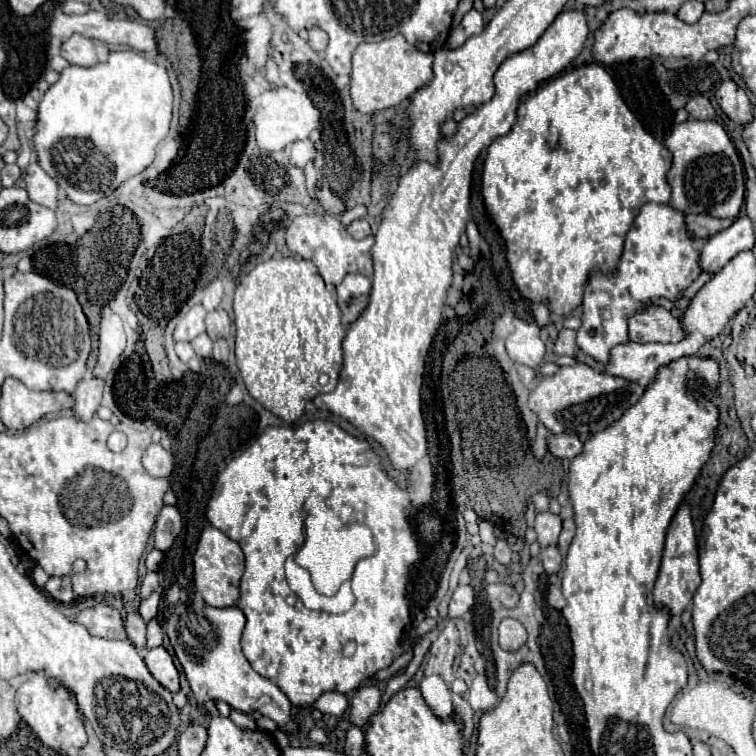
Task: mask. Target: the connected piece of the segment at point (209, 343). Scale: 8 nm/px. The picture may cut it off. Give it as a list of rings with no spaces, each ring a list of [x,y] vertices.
[[[203,332],[203,334],[199,334],[193,342],[193,348],[195,348],[195,352],[201,356],[201,358],[207,358],[207,356],[211,356],[211,350],[213,350],[213,340]]]

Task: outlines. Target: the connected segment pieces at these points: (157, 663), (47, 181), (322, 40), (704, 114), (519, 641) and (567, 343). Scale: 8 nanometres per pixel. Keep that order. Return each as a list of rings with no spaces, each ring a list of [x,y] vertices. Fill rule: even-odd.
[[[163,646],[147,650],[145,664],[147,664],[149,672],[155,676],[155,680],[159,684],[163,684],[171,692],[179,692],[179,688],[181,688],[179,686],[179,672],[177,672],[177,668],[173,664],[171,654]]]
[[[29,164],[27,170],[23,172],[23,176],[25,176],[25,182],[27,182],[29,198],[33,202],[41,204],[41,206],[57,210],[57,206],[59,206],[57,182],[39,164]]]
[[[311,28],[309,30],[309,46],[315,50],[315,52],[325,52],[327,48],[327,34],[319,28]]]
[[[693,96],[685,104],[685,110],[687,110],[689,118],[697,118],[697,120],[715,120],[715,116],[717,116],[711,102],[705,96]]]
[[[505,618],[499,626],[499,644],[503,650],[519,650],[527,640],[527,632],[521,622]]]
[[[561,328],[559,330],[559,336],[555,340],[555,354],[557,356],[577,356],[577,344],[575,344],[575,330],[567,330],[567,328]]]

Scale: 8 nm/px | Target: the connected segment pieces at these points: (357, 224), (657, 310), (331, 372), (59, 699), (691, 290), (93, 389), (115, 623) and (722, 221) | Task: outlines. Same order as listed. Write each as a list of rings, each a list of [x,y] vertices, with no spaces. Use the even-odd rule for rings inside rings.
[[[353,220],[349,226],[347,226],[347,232],[353,236],[353,238],[365,238],[365,236],[369,236],[371,234],[371,228],[369,228],[369,224],[365,222],[365,220]]]
[[[663,306],[649,308],[629,318],[629,340],[647,344],[647,342],[667,342],[675,344],[685,338],[685,328],[679,318],[675,318]]]
[[[285,241],[281,252],[251,270],[235,290],[235,354],[241,376],[249,394],[275,416],[293,424],[301,418],[305,404],[321,392],[331,392],[337,386],[341,370],[341,342],[345,338],[341,324],[341,310],[337,308],[336,287],[327,286],[315,264],[301,258],[289,258]]]
[[[35,672],[19,690],[15,696],[17,702],[17,710],[21,714],[21,718],[29,724],[29,728],[43,740],[43,744],[47,744],[49,748],[65,754],[69,748],[81,748],[87,742],[87,734],[85,734],[85,726],[83,726],[83,718],[75,708],[75,702],[71,698],[71,694],[67,690],[51,690],[47,686],[47,680],[43,676],[43,672]]]
[[[701,272],[701,276],[699,276],[699,278],[697,278],[697,280],[695,280],[695,282],[693,282],[685,292],[683,292],[683,296],[693,298],[693,296],[695,296],[695,294],[697,294],[697,292],[699,292],[699,290],[701,290],[701,288],[711,280],[711,278],[713,278],[711,272]]]
[[[101,378],[81,380],[73,396],[75,396],[75,414],[85,422],[91,420],[103,396],[103,380]]]
[[[97,604],[75,614],[75,622],[83,624],[93,636],[123,640],[125,638],[125,622],[117,608],[109,604]]]
[[[687,214],[685,224],[693,238],[709,238],[731,226],[731,218],[711,218],[709,214]]]

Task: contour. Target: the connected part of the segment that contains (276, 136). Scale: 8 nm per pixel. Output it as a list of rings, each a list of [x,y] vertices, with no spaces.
[[[273,86],[267,92],[263,92],[261,96],[257,96],[249,108],[255,112],[253,122],[257,128],[257,144],[259,144],[259,148],[263,148],[267,152],[285,150],[295,140],[307,138],[321,124],[321,114],[305,90]]]

